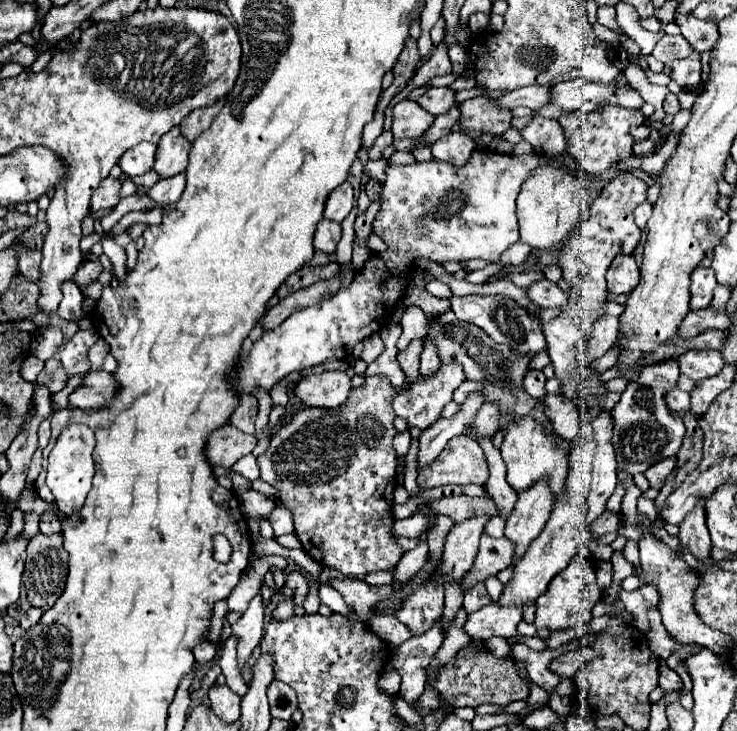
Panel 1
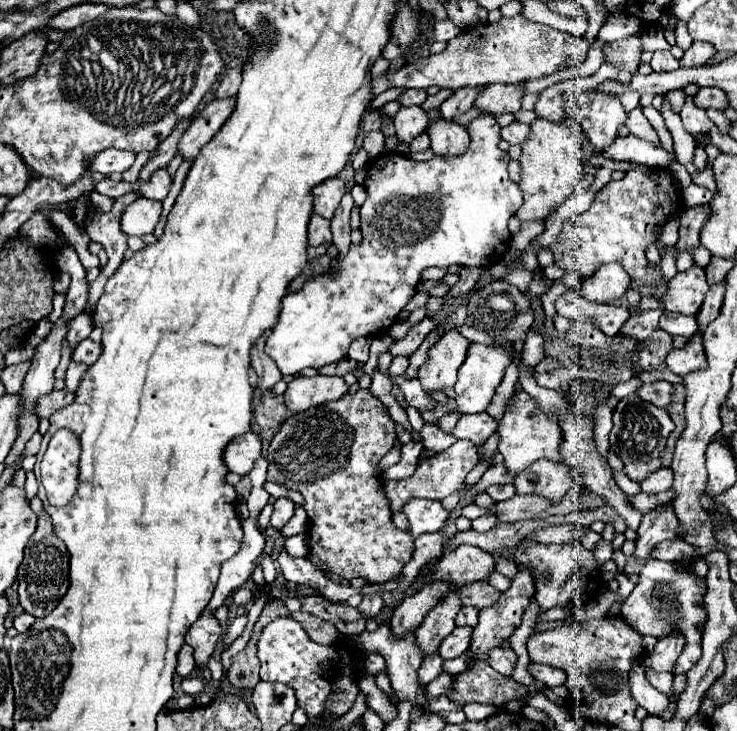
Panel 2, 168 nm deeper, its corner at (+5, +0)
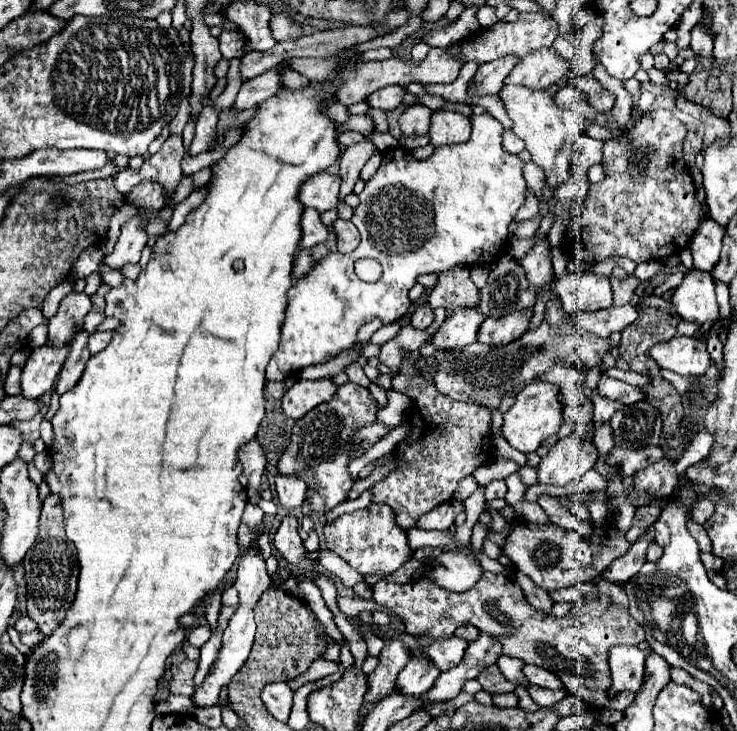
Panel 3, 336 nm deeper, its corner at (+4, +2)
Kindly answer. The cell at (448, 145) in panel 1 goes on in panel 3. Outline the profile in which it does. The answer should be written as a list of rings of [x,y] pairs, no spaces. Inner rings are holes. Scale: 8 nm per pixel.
[[[435,111],[431,117],[429,139],[433,147],[463,143],[469,139],[471,121],[457,111]]]

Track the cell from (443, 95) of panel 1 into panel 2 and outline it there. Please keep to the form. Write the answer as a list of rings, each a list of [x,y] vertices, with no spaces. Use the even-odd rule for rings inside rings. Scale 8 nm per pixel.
[[[408,89],[398,97],[398,103],[404,107],[410,107],[410,105],[422,105],[424,99],[426,99],[424,89]]]

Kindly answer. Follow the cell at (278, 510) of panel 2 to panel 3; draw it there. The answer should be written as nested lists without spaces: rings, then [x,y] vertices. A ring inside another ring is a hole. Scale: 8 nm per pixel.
[[[277,475],[275,477],[275,491],[277,491],[279,503],[283,505],[283,509],[293,513],[303,505],[307,485],[305,485],[305,481],[301,481],[297,477],[281,477],[281,475]]]

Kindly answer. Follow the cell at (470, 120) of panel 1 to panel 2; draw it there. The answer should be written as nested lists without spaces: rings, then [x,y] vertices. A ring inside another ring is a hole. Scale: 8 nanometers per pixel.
[[[524,83],[488,85],[476,99],[476,107],[486,113],[516,113],[522,107]]]

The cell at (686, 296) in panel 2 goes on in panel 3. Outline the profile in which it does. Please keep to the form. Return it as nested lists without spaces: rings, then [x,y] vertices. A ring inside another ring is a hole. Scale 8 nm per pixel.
[[[689,269],[679,287],[673,289],[671,303],[681,319],[699,323],[715,321],[719,307],[715,301],[715,283],[711,273]]]

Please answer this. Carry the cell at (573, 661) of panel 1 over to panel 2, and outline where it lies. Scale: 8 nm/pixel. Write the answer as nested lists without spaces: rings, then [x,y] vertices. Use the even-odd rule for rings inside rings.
[[[530,663],[528,665],[528,673],[544,683],[546,687],[558,687],[558,685],[564,685],[566,683],[566,673],[562,669],[556,669],[556,667],[546,667],[546,665],[536,665],[536,663]]]

